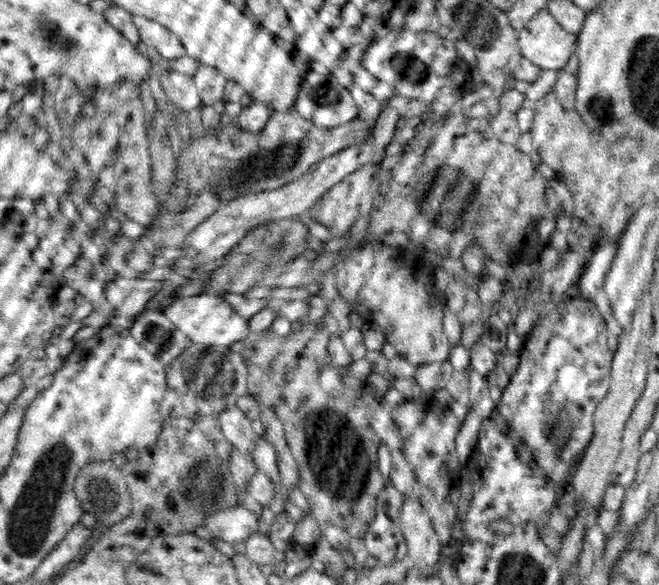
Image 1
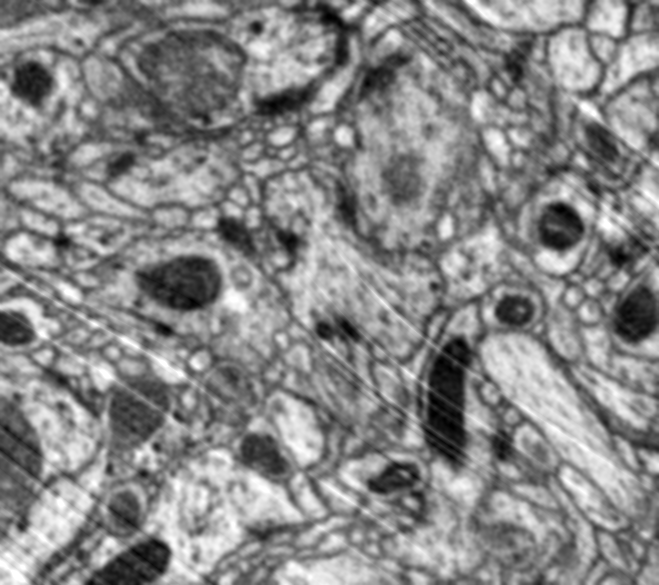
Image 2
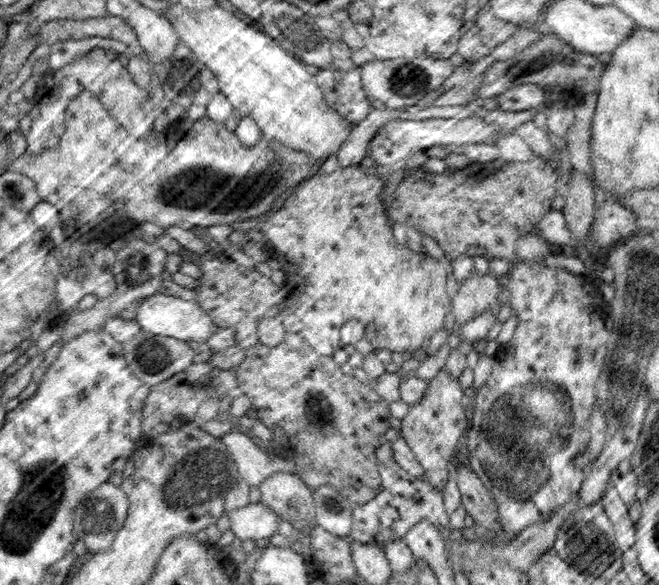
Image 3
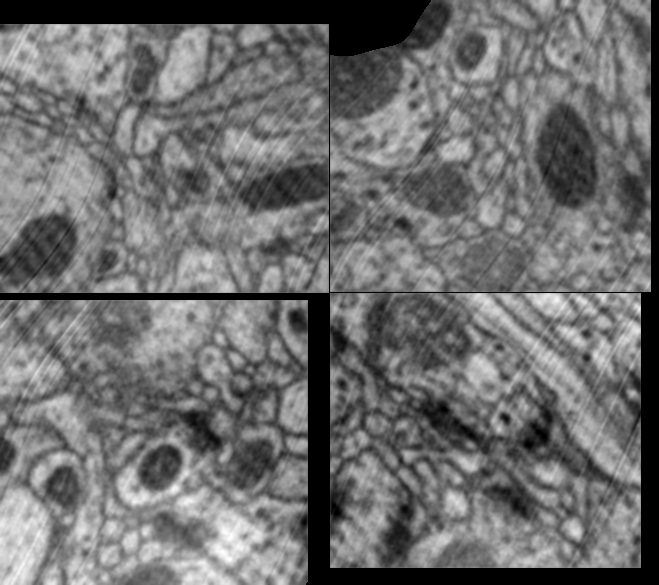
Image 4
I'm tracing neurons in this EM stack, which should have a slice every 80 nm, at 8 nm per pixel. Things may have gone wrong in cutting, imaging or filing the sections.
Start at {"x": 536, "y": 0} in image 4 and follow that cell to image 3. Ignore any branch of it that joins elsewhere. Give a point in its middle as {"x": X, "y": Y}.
{"x": 370, "y": 563}

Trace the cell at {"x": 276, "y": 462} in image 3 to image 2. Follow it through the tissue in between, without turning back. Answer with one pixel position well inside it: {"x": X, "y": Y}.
{"x": 162, "y": 362}

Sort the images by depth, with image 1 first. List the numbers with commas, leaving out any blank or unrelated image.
1, 4, 2, 3

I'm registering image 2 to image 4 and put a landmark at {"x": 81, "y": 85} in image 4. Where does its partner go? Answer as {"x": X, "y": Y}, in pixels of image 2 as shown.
{"x": 242, "y": 516}

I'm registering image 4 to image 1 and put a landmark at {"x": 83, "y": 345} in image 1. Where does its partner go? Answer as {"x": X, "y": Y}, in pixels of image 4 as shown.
{"x": 86, "y": 104}

